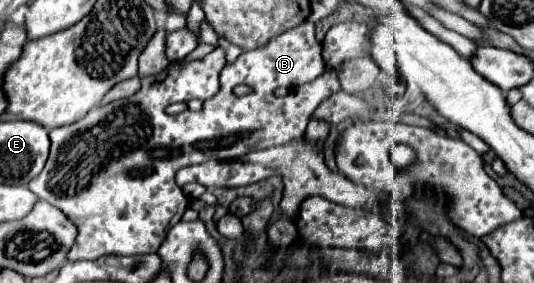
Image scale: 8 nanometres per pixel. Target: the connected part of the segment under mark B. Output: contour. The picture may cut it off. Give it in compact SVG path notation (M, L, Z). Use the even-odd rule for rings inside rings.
M307 20L284 34L280 34L278 38L270 40L270 44L264 44L256 50L242 52L236 64L226 64L224 48L218 46L214 52L210 52L202 60L170 62L160 74L142 78L140 90L132 94L130 98L114 100L104 106L94 106L82 120L50 130L50 142L52 142L50 158L44 170L34 180L30 180L28 188L40 200L46 200L48 204L62 210L70 218L70 222L76 226L78 236L66 260L96 260L104 254L136 256L136 254L156 252L158 242L164 240L166 232L174 224L178 224L184 210L188 208L188 198L184 196L182 188L174 182L176 172L184 166L200 164L212 158L214 160L234 160L234 158L244 156L252 148L260 150L260 148L280 146L294 138L302 138L306 132L308 115L318 108L318 104L324 98L340 90L337 72L332 68L338 68L340 62L348 58L368 56L368 40L366 40L368 28L370 26L358 24L358 22L336 24L328 30L321 45L315 37L315 24ZM238 84L250 86L251 93L248 96L236 96L232 90ZM276 86L284 86L284 88L298 86L298 88L296 92L290 92L288 96L278 98L272 94ZM194 98L200 98L200 100L208 98L200 112L182 112L178 116L166 114L168 104L188 102Z

